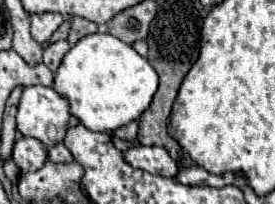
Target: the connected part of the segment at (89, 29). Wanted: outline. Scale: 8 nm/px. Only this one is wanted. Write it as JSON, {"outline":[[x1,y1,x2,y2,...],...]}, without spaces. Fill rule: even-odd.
{"outline":[[78,16,70,18,68,44,70,44,70,46,74,46,80,38,84,38,84,36,88,36,88,34,94,34,94,32,96,32,96,28,98,28,98,26,96,26,94,22,86,20,86,18,78,18]]}

